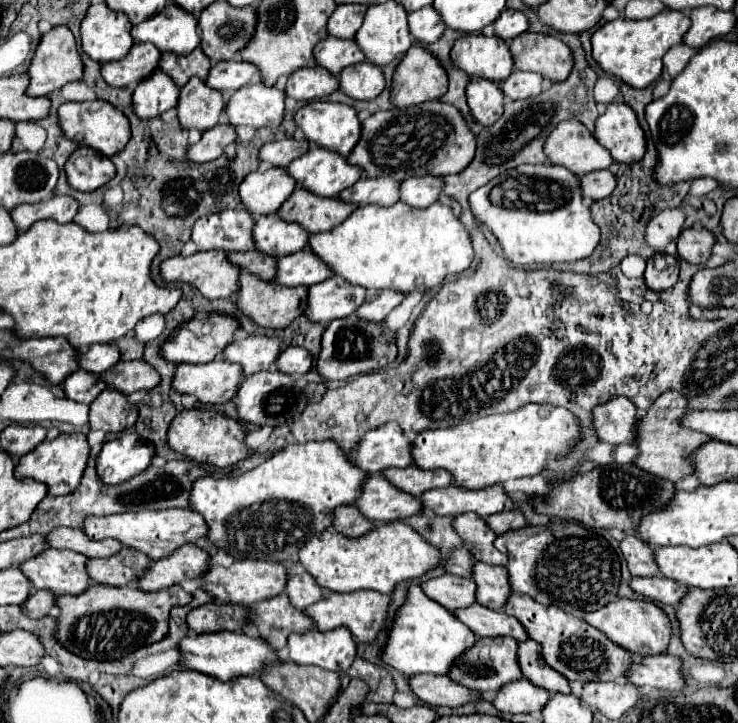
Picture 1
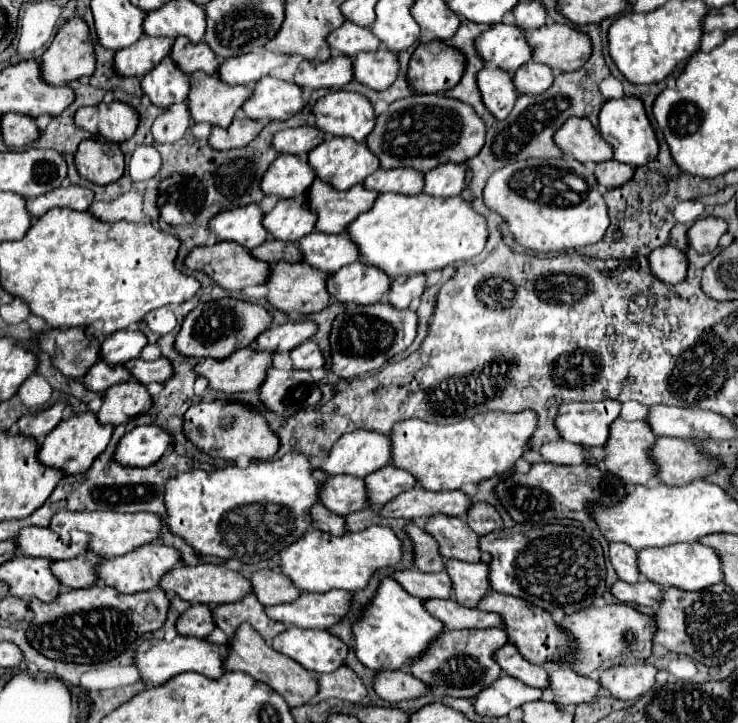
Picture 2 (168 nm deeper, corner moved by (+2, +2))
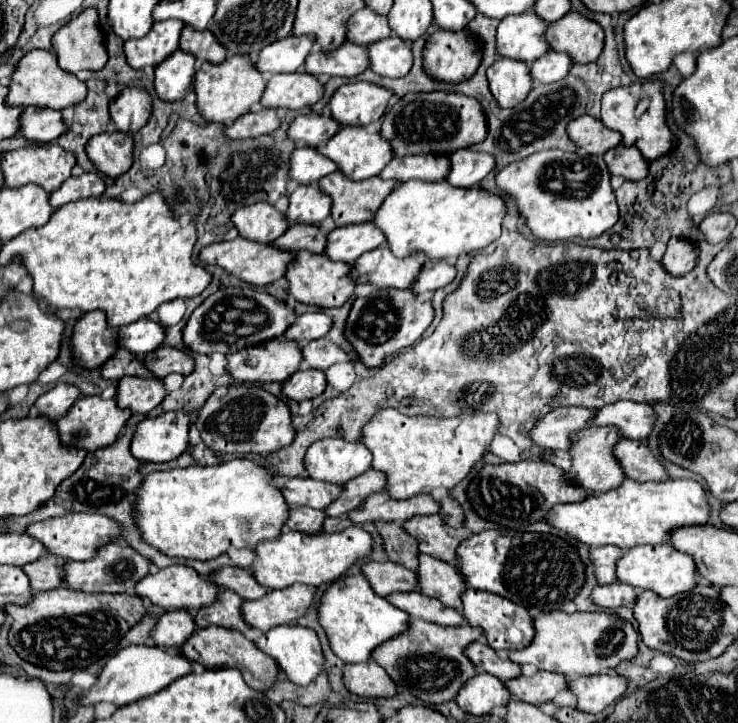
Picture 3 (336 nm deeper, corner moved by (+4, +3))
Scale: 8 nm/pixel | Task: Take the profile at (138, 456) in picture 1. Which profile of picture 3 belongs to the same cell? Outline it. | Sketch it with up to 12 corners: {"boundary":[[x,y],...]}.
{"boundary":[[190,417],[138,423],[130,451],[164,463],[188,451]]}

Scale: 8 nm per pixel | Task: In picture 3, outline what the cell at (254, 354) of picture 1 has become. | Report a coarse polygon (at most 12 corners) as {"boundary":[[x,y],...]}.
{"boundary":[[304,313],[286,329],[284,339],[304,345],[324,337],[332,319]]}

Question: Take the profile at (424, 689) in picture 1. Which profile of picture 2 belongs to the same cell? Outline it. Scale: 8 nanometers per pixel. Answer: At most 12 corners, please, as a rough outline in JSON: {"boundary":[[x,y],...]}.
{"boundary":[[380,670],[374,692],[394,704],[426,696],[428,686],[408,670]]}

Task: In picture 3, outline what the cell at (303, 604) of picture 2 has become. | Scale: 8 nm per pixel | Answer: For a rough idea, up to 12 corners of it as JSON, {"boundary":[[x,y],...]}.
{"boundary":[[294,583],[242,605],[260,631],[290,625],[314,607],[316,587]]}

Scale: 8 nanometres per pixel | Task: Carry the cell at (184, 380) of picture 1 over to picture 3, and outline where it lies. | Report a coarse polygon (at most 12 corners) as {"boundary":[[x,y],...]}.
{"boundary":[[270,339],[226,355],[236,381],[286,381],[302,361],[294,341]]}

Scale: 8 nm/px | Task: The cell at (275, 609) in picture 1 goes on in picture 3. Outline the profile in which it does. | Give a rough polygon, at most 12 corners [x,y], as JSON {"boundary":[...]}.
{"boundary":[[222,591],[216,603],[198,609],[200,629],[220,625],[246,633],[240,595]]}

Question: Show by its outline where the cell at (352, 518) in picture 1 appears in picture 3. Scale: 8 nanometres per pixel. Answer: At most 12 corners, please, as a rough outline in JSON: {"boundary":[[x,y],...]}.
{"boundary":[[290,507],[288,527],[320,533],[326,513],[310,507]]}

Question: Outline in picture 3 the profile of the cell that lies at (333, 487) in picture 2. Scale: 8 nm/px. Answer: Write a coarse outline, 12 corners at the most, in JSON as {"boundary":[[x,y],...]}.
{"boundary":[[288,479],[282,485],[290,505],[326,509],[340,485],[318,479]]}

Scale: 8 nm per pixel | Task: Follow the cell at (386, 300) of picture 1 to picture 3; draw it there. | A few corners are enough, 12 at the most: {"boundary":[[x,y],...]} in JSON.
{"boundary":[[426,261],[410,289],[436,291],[454,279],[444,261]]}

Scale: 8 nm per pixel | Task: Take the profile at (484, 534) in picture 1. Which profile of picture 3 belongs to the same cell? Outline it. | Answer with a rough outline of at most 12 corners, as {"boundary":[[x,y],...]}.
{"boundary":[[442,515],[414,517],[404,529],[420,551],[458,563],[458,537]]}

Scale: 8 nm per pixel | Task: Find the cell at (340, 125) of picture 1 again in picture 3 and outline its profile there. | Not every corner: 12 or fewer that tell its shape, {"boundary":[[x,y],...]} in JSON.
{"boundary":[[346,83],[328,107],[340,125],[378,121],[392,91]]}

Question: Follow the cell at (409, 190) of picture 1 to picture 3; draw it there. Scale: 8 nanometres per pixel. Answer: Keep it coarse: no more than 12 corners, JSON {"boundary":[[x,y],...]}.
{"boundary":[[462,149],[450,155],[446,183],[478,185],[494,169],[488,153]]}

